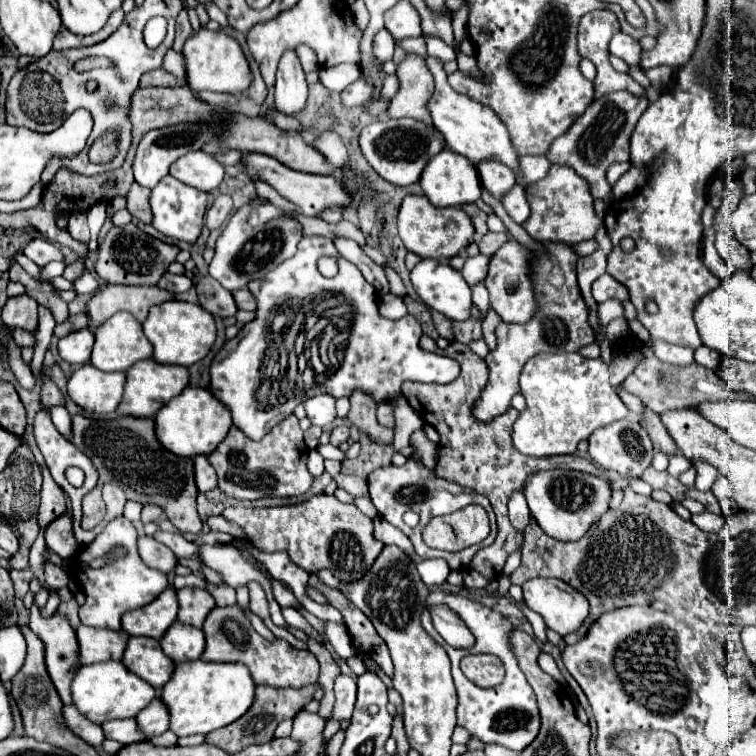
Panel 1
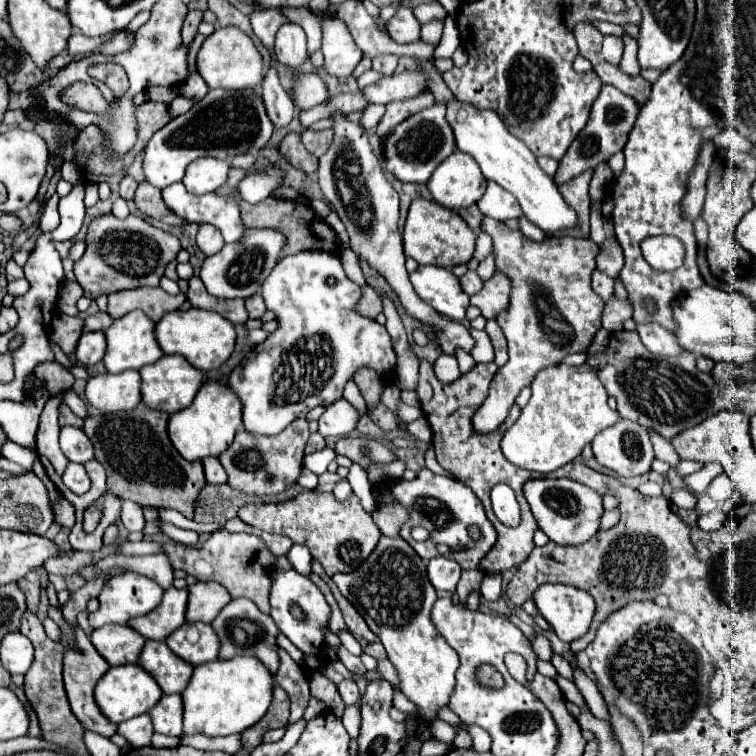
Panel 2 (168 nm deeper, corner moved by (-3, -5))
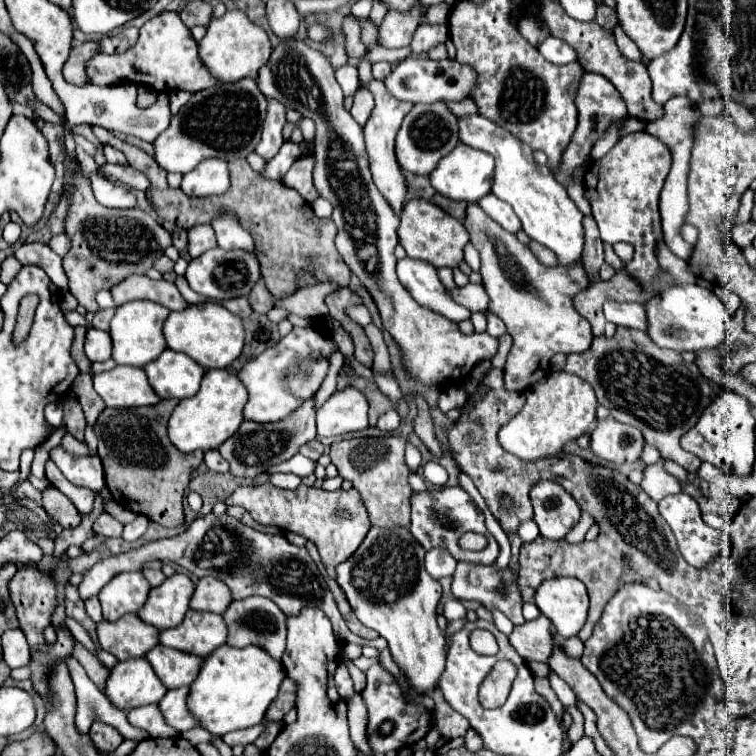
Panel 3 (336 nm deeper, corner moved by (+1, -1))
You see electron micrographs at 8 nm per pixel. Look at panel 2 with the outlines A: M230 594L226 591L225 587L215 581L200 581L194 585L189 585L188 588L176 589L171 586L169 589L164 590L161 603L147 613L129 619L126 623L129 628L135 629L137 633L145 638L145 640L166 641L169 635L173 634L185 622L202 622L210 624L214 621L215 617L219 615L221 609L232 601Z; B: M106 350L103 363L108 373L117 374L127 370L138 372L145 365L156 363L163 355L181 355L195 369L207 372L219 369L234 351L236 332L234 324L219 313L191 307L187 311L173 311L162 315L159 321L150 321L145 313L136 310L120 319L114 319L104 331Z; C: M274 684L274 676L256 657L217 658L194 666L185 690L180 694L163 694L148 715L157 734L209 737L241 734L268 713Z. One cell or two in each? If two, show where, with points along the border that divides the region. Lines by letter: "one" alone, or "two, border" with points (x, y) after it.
A: two, border (188, 588), (185, 608), (186, 621)
B: two, border (154, 322), (154, 340), (164, 354)
C: two, border (180, 693), (182, 702), (182, 735)

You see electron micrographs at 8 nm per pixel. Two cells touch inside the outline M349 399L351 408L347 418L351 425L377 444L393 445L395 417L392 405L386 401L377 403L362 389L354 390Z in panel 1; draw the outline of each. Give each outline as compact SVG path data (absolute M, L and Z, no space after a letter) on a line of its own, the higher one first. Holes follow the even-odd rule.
M356 389L349 396L351 408L348 420L358 431L367 434L371 440L381 445L393 445L394 430L385 428L377 419L377 402L362 389Z
M379 402L377 403L377 419L385 428L393 428L394 425L394 414L393 414L392 405L388 402Z

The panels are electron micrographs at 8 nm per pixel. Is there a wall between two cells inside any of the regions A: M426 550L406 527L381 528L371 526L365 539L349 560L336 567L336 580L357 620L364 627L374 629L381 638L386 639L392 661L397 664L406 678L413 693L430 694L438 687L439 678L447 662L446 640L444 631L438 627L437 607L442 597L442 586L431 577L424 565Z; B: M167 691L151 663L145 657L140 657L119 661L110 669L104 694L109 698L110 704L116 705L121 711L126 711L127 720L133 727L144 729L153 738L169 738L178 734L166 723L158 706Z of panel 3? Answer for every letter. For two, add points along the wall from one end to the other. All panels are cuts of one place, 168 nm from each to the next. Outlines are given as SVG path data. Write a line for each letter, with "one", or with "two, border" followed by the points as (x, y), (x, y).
A: one
B: two, border (157, 704), (142, 704), (139, 707), (130, 708), (126, 711)

